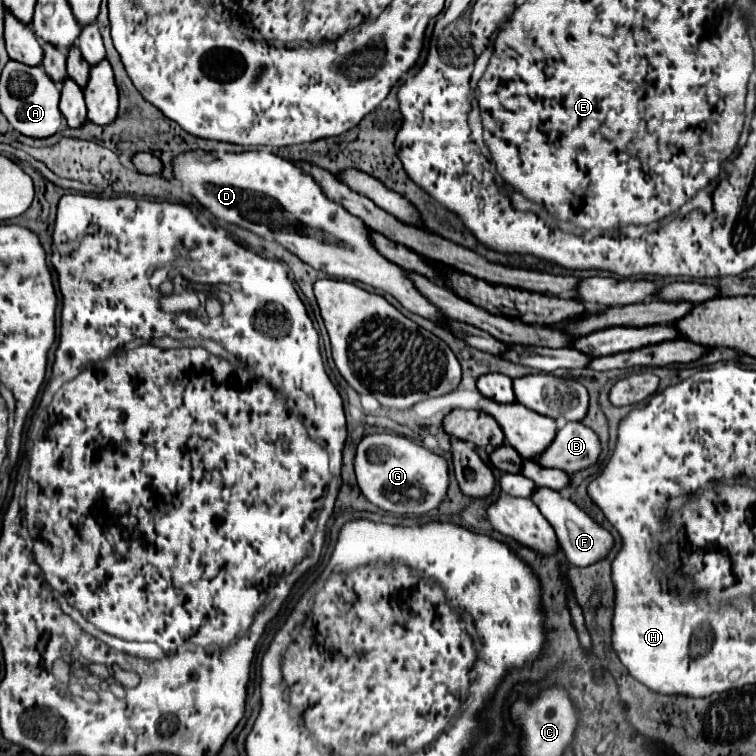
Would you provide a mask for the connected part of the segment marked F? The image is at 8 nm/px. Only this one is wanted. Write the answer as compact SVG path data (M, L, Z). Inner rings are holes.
M536 488L536 496L532 498L532 502L540 508L540 512L546 516L546 520L550 520L550 524L556 530L560 546L562 546L570 564L574 564L574 566L596 564L602 558L606 558L610 554L610 550L614 548L614 536L604 526L594 522L572 500L564 498L560 492L550 490L550 488Z

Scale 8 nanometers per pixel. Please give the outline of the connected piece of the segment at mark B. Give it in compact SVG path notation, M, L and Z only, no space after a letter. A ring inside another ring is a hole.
M568 422L562 430L558 430L556 442L552 442L552 448L540 456L538 464L574 474L594 466L600 458L600 452L602 444L596 432L582 422Z

